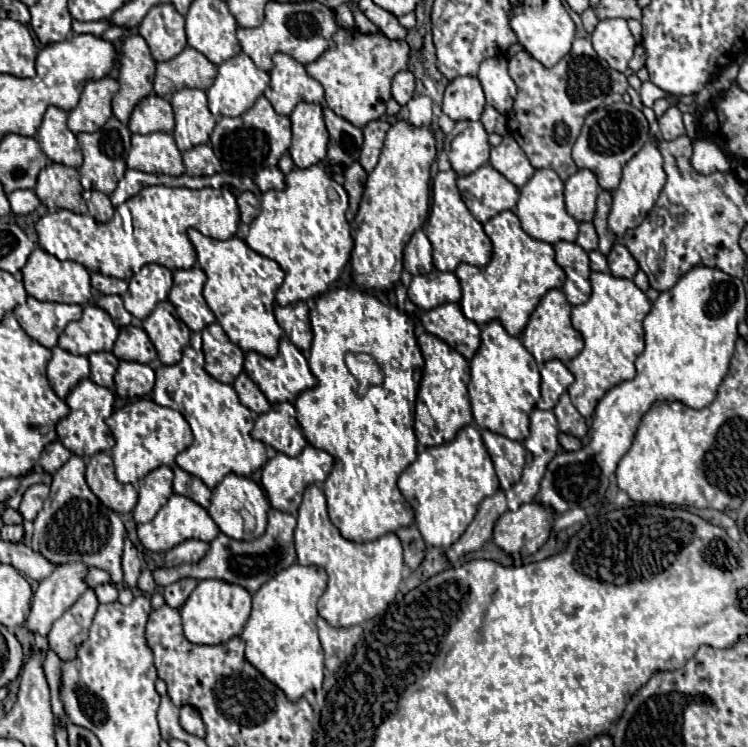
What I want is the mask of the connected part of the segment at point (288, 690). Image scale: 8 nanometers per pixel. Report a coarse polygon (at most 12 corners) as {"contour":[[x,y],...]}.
{"contour":[[292,564],[252,596],[246,660],[323,709],[316,604],[326,572]]}

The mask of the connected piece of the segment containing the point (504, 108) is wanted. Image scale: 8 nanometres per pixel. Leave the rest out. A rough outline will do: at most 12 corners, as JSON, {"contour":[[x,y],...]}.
{"contour":[[504,56],[480,64],[486,104],[508,114],[516,86]]}

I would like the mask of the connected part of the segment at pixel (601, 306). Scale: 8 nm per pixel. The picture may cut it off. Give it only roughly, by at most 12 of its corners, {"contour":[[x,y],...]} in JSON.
{"contour":[[592,272],[572,308],[584,348],[570,362],[584,418],[636,376],[652,308],[632,280]]}

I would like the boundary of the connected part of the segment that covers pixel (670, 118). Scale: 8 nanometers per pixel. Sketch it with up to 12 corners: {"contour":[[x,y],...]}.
{"contour":[[670,108],[658,118],[664,140],[686,134],[682,112]]}

